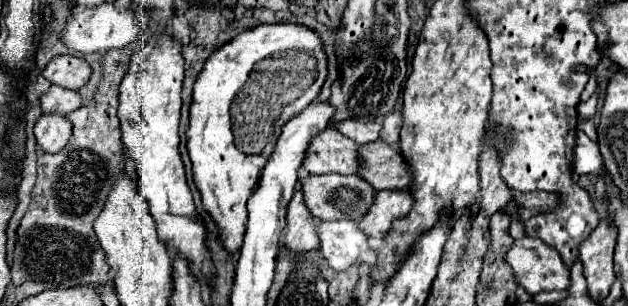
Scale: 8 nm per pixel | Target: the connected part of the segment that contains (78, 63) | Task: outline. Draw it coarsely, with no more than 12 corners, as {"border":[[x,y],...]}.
{"border":[[52,58],[42,76],[52,84],[80,90],[90,80],[86,60]]}

